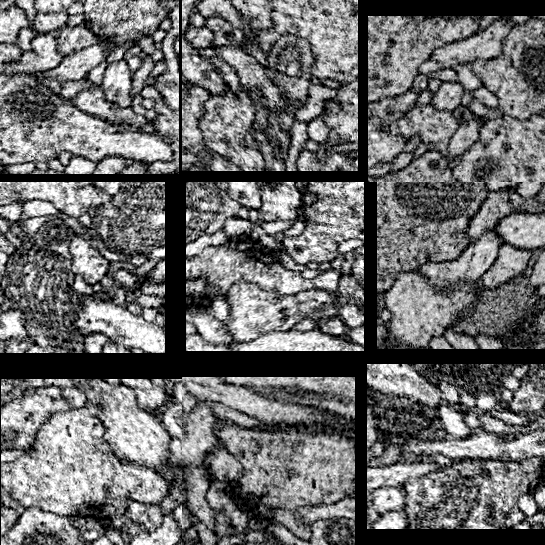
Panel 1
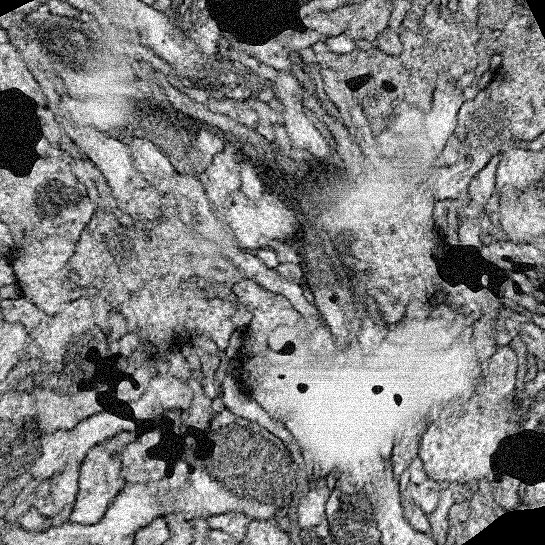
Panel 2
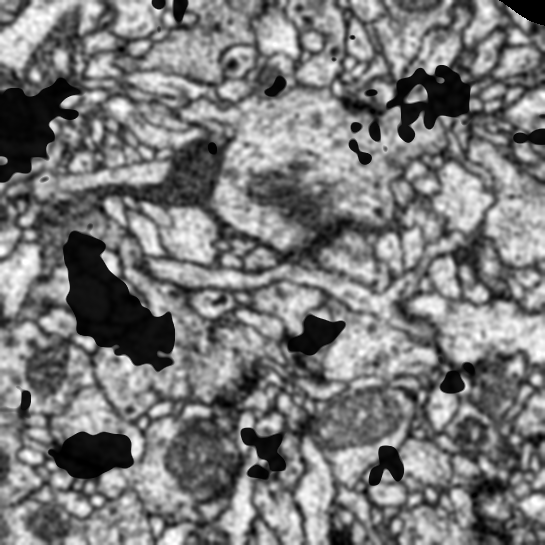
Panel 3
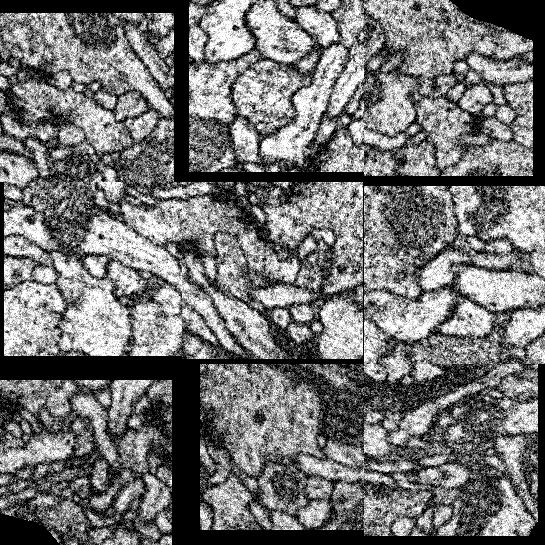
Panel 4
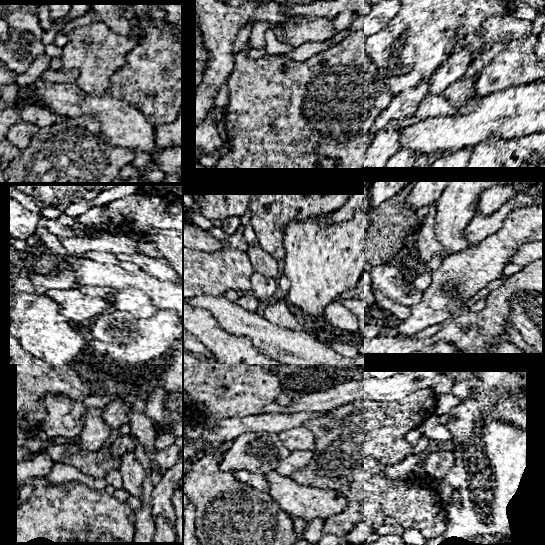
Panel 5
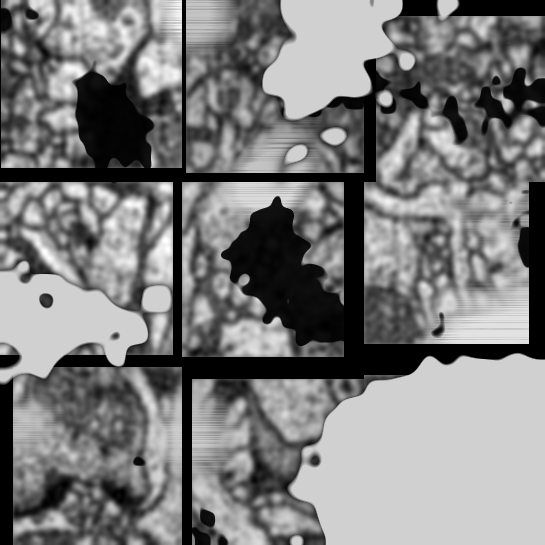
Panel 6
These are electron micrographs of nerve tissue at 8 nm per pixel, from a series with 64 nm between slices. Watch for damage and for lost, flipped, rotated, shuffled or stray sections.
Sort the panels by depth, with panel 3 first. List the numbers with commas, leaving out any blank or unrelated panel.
3, 2, 4, 1, 5, 6

